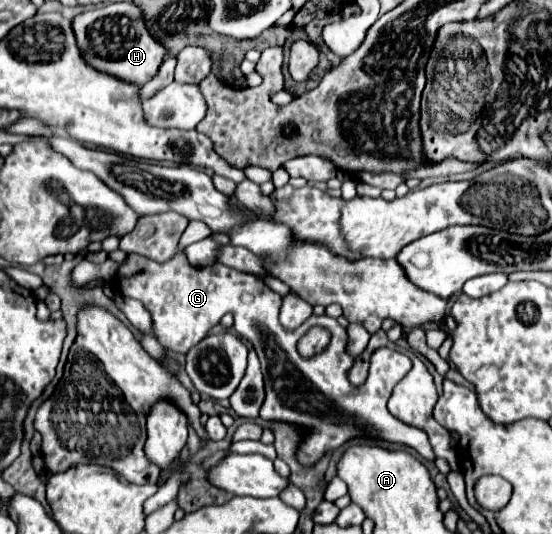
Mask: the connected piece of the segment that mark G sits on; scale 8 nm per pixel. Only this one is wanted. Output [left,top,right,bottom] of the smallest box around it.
[117,254,435,466]

